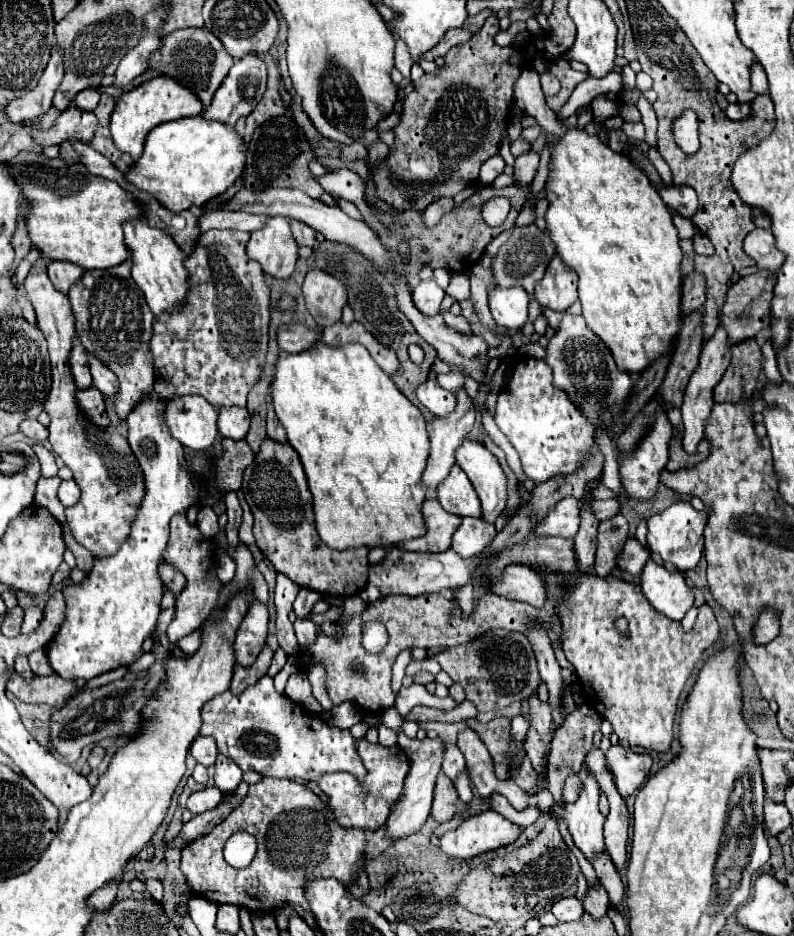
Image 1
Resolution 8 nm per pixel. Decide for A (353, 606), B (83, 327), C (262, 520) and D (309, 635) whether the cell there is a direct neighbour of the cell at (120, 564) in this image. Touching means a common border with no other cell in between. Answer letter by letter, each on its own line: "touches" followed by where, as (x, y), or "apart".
A: apart
B: touches (136, 408)
C: apart
D: apart

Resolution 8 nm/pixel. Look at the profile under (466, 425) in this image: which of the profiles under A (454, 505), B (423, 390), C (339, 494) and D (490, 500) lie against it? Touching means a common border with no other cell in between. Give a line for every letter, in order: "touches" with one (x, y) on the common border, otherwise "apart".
A: touches (444, 480)
B: touches (451, 411)
C: touches (426, 460)
D: touches (455, 449)

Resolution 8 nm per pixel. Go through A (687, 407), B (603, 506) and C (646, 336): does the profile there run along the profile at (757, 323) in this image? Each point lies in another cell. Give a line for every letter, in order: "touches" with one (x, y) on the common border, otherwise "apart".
A: touches (725, 335)
B: apart
C: apart

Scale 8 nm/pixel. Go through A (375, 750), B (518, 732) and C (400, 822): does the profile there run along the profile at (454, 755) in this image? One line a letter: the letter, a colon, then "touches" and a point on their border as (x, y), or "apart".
A: apart
B: apart
C: touches (443, 757)

